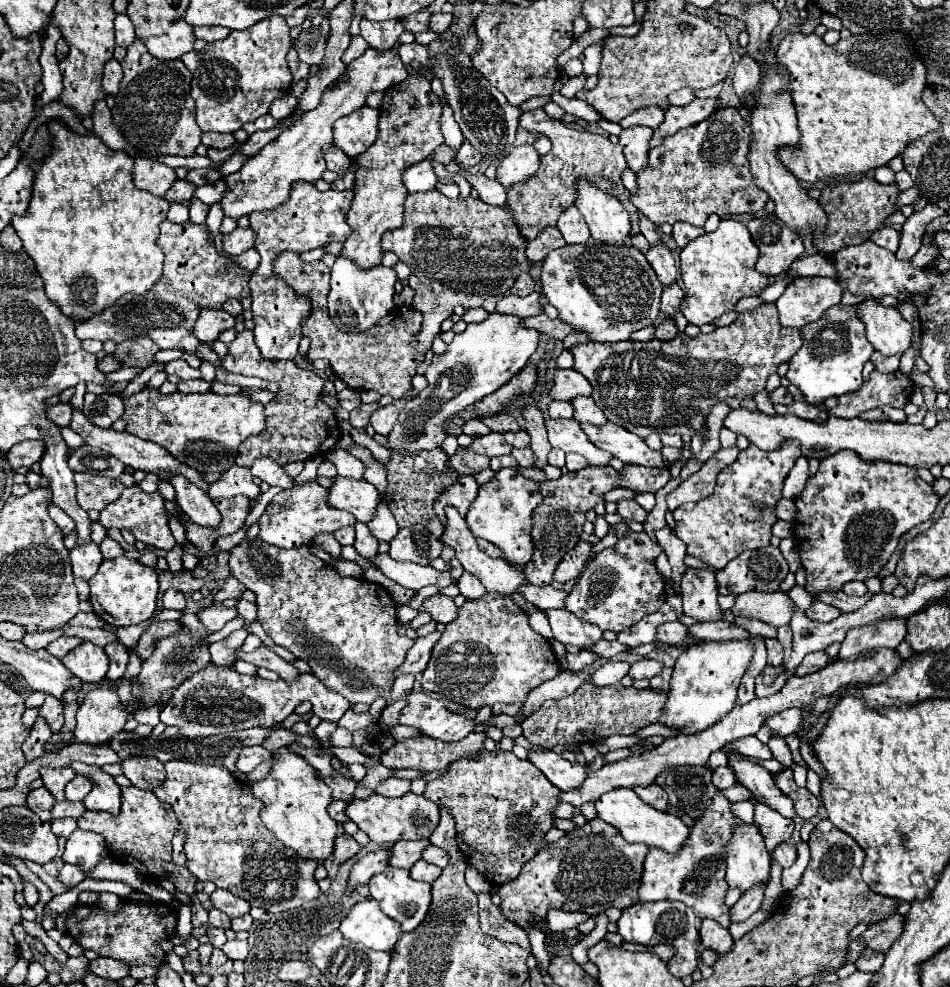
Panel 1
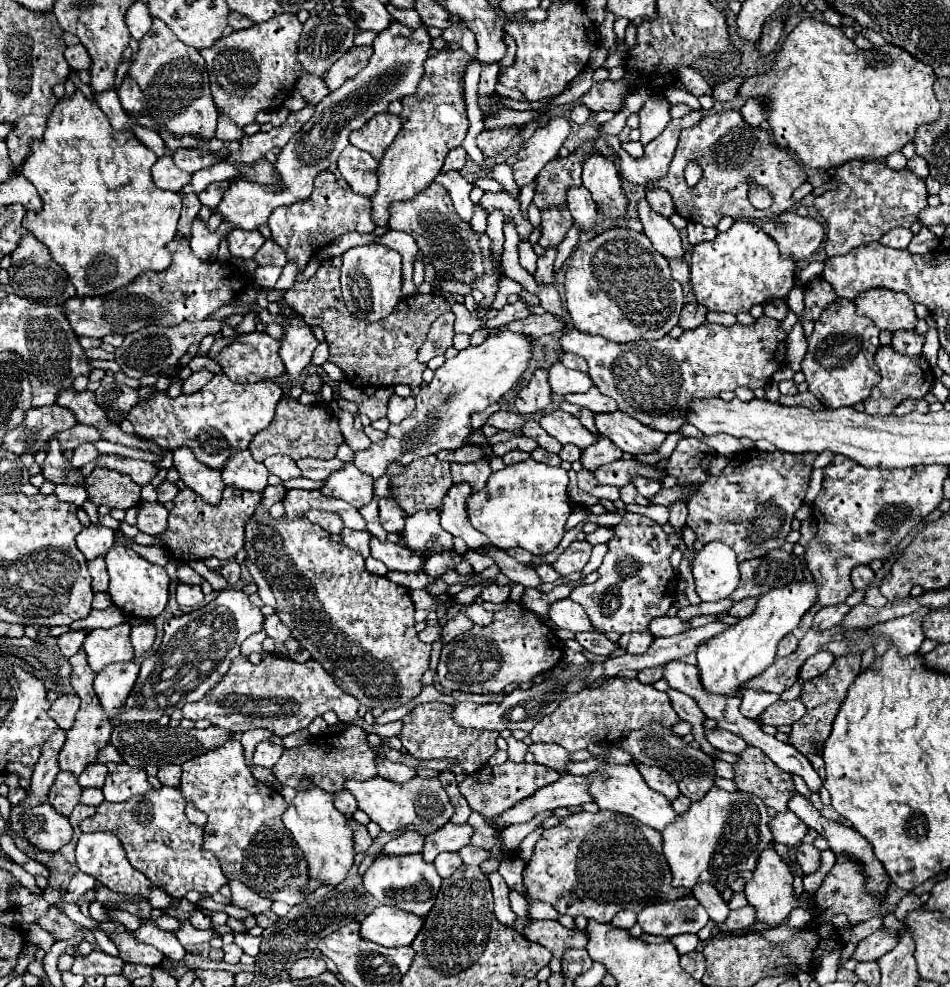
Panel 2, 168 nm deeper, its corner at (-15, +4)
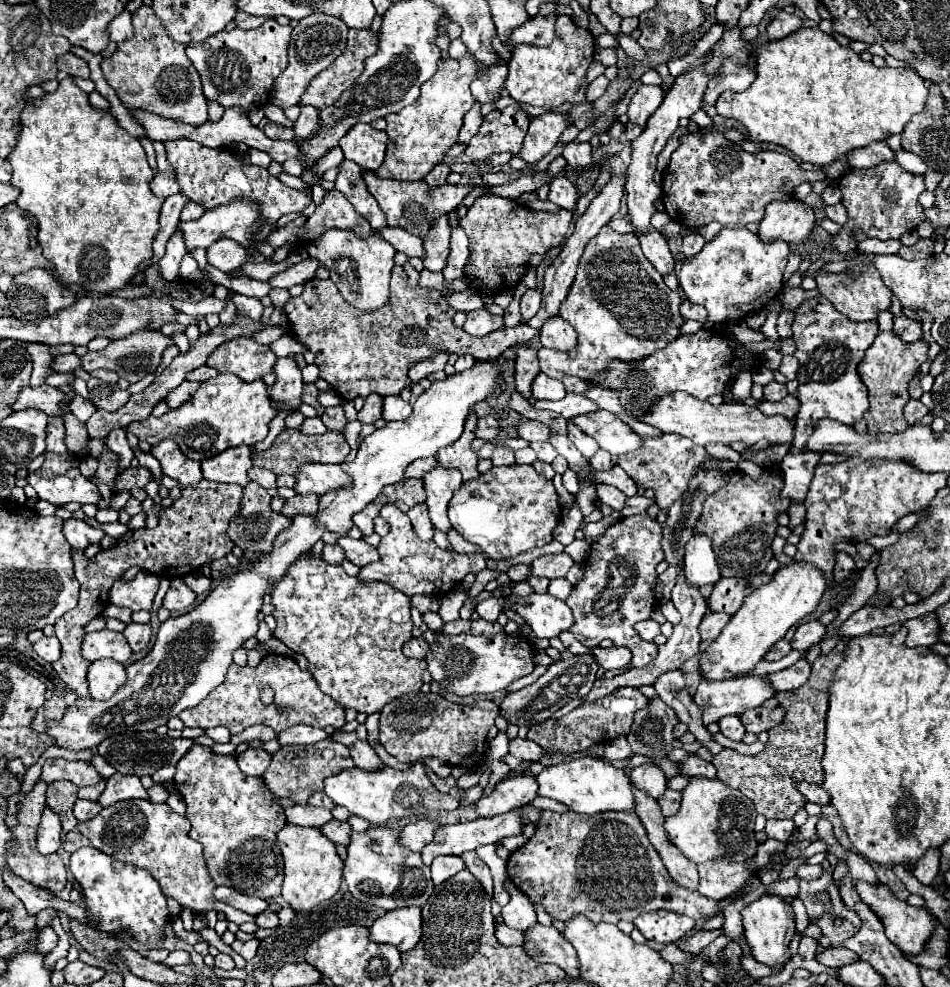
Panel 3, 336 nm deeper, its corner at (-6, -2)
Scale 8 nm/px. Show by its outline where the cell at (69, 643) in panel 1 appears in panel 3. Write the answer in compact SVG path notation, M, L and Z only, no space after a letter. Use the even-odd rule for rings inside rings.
M41 637L33 649L37 651L39 657L43 657L47 663L55 663L61 655L61 643L57 637Z

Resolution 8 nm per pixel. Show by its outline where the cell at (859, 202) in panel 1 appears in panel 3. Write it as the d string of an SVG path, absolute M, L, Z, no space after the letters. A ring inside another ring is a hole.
M881 163L871 169L851 169L839 181L841 189L841 203L847 209L847 223L833 235L831 247L841 253L849 255L857 249L855 231L861 229L867 237L877 239L899 239L903 233L913 231L921 221L925 221L923 207L919 205L917 197L925 191L923 177L907 173L899 167L899 163Z

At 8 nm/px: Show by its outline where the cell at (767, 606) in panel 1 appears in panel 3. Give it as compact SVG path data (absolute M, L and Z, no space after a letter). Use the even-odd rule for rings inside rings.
M707 613L699 625L699 633L701 633L701 639L707 639L707 641L713 641L721 629L729 623L731 615L723 615L723 613Z

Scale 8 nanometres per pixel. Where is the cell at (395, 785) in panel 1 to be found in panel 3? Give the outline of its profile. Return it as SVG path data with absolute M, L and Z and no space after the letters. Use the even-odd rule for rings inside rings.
M355 741L351 747L351 757L355 761L355 765L363 771L381 771L385 765L379 759L379 755L369 747L367 741Z

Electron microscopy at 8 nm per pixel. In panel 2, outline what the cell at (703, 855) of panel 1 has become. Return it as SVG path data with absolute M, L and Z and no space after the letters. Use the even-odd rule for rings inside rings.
M712 787L700 801L678 815L664 831L664 855L672 869L674 885L692 889L698 881L712 881L714 885L726 881L730 873L752 871L760 853L774 839L768 829L766 805L760 797L746 791L724 791Z

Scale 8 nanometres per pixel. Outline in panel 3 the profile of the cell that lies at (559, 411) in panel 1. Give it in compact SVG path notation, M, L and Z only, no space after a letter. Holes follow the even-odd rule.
M569 421L567 437L575 443L575 447L583 453L583 457L585 457L585 459L591 459L591 457L599 451L599 445L595 443L595 439L591 439L591 437L589 437L589 435L585 435L583 431L575 429L575 427L573 427L573 421Z

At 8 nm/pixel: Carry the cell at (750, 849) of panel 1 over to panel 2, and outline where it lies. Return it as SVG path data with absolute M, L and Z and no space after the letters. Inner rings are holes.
M770 843L768 845L768 851L764 851L764 855L760 855L758 859L758 865L756 869L752 871L754 877L746 883L746 899L748 899L748 905L754 907L756 911L756 921L760 923L766 923L768 927L778 927L782 921L788 919L788 915L798 909L798 907L804 907L804 909L810 909L812 907L812 901L808 895L804 897L798 897L794 893L794 887L792 887L792 873L788 869L786 863L782 863L782 859L778 857L778 853L774 851L774 845ZM808 899L808 901L804 901Z

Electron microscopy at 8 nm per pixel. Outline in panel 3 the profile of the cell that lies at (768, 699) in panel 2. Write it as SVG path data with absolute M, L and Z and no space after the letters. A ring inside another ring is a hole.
M725 715L719 721L719 727L721 727L721 733L725 737L729 737L731 741L741 741L745 735L745 727L741 723L741 717L737 717L737 715Z

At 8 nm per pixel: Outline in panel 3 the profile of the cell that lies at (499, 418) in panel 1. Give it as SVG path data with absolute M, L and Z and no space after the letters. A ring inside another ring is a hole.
M487 415L487 417L481 417L481 419L477 421L475 435L481 437L481 439L485 439L485 441L495 441L497 435L499 435L499 431L501 431L501 427L499 427L497 419L491 417L491 415Z

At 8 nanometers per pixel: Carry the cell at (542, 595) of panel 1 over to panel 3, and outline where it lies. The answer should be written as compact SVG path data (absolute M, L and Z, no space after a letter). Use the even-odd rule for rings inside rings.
M451 529L451 531L447 533L447 539L449 539L449 543L453 545L453 549L455 549L457 553L479 553L479 555L483 555L483 551L479 551L479 547L475 547L475 545L469 543L469 541L465 541L455 529Z

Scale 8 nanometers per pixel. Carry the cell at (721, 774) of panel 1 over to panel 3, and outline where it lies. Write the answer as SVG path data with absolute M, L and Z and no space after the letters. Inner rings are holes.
M689 755L689 759L685 759L681 763L681 775L689 775L689 777L707 777L707 779L715 779L717 771L713 763L707 763L703 759L699 759L697 755Z

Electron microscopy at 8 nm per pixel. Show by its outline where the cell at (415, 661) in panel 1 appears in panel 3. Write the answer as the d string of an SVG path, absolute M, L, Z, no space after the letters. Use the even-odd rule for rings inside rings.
M457 619L457 621L445 623L445 627L443 627L445 637L455 637L455 635L461 635L461 633L469 633L469 621Z

